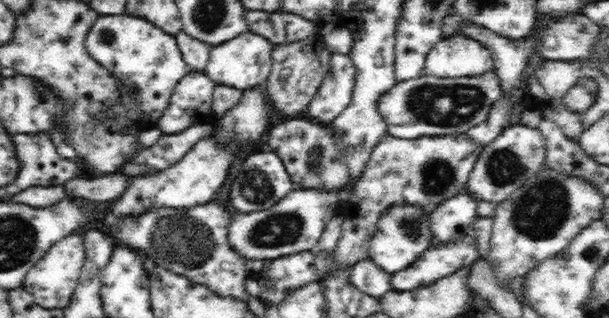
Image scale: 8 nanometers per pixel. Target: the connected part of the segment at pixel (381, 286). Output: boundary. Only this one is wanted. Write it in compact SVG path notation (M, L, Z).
M370 258L349 265L345 271L349 283L377 300L382 299L385 292L394 290L391 287L391 274L377 266Z

